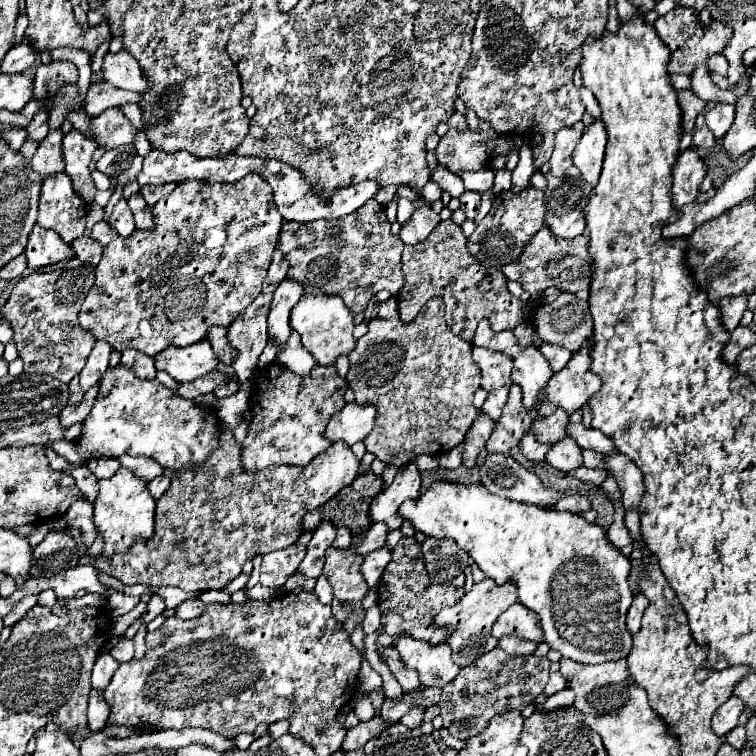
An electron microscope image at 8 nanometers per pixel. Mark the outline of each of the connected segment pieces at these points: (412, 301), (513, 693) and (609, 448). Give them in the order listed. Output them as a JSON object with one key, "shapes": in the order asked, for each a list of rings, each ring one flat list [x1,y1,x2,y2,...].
{"shapes":[[[441,220,421,244,405,246,401,264,407,282,397,294,399,318,403,322,413,320,421,306,433,296,443,298,447,326,467,342,471,342,481,318,489,318,491,328,497,332,513,330,527,320,525,304,507,290,505,274,497,268,483,266,475,256,469,254,465,244,467,238,461,226,453,224,451,220]],[[495,648,477,658,473,664,461,668,461,672,443,686,439,700,441,718,447,732,455,738,467,740,477,736,477,732,483,732,495,714,521,710,533,704,549,680,549,666,551,662,547,658,509,658,507,652]],[[567,424,567,434,569,434,571,438,575,438,575,442,577,442,581,448,589,448,589,450,601,452,601,454,605,454,605,456,617,454,617,448,613,446,613,442,611,442,601,430,585,428,583,424]]]}

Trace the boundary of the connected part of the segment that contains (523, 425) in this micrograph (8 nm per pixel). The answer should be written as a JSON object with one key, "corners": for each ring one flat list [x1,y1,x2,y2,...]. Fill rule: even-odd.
{"corners":[[511,384,509,400,503,408,501,418,495,424,493,436,489,438,487,452,497,452,503,456,509,456,511,446,517,446,523,440,523,436,531,428,531,424,533,424,533,416,521,404,521,388,517,384]]}

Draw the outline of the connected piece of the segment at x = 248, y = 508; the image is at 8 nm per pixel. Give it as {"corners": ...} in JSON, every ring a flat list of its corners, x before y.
{"corners":[[221,428,223,448,217,448,205,464,205,472,181,472,171,480,169,490,157,500,155,510,155,534,149,544,133,544,133,550,121,560,111,560,115,576,123,584,147,584,147,586,177,586,185,592,221,590,233,578,241,574,245,560,255,554,269,554,291,546,301,536,301,516,333,498,343,486,349,486,359,474,359,460,345,442,333,442,313,464,305,468,273,466,255,474,245,474,239,462,241,444,235,442,233,432]]}

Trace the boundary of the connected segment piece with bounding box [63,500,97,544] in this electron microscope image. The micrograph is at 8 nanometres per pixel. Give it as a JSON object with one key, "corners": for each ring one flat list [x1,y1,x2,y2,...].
{"corners":[[77,500,69,506,69,510,63,514,69,528,77,528,83,534,83,542,91,544,97,530,93,524,93,506,87,500]]}

